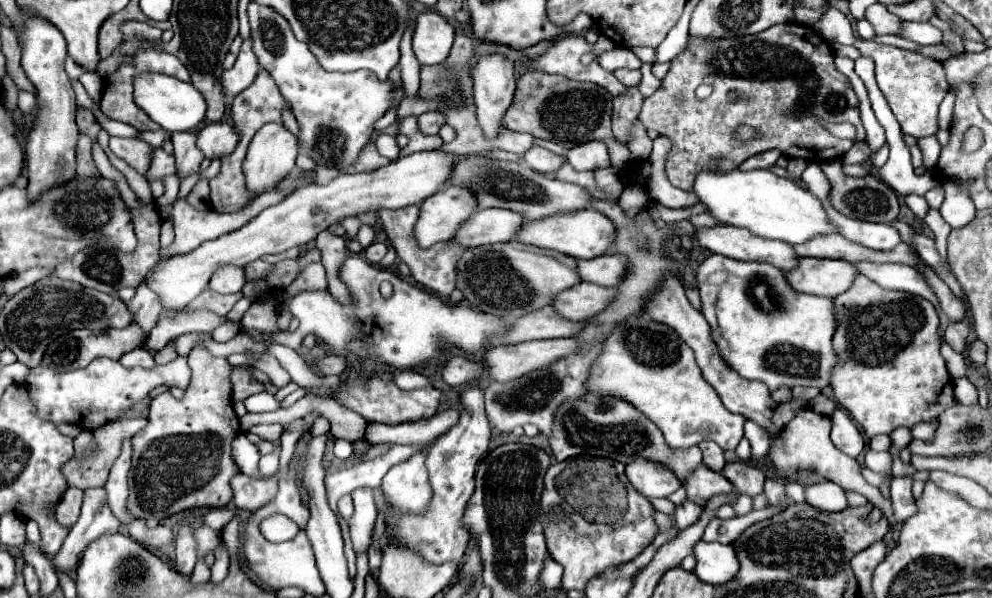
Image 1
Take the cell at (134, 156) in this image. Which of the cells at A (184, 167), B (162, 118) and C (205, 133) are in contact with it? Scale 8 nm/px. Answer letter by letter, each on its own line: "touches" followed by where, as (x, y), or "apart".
A: apart
B: apart
C: apart

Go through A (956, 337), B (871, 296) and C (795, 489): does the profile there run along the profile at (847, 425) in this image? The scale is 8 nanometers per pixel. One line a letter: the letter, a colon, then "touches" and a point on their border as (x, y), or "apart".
A: apart
B: touches (854, 421)
C: apart

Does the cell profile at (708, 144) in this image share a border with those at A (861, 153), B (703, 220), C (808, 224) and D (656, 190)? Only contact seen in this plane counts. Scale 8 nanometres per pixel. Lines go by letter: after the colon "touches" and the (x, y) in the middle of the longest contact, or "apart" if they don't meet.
A: touches (853, 147)
B: apart
C: touches (711, 169)
D: touches (666, 163)

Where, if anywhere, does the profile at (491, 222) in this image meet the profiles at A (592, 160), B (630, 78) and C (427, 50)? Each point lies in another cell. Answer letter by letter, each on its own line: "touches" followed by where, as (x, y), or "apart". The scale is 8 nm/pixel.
A: apart
B: apart
C: apart

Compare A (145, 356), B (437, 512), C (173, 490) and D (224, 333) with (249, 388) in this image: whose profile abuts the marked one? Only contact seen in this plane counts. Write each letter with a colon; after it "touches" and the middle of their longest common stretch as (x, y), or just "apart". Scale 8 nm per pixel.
A: apart
B: apart
C: touches (230, 384)
D: apart

